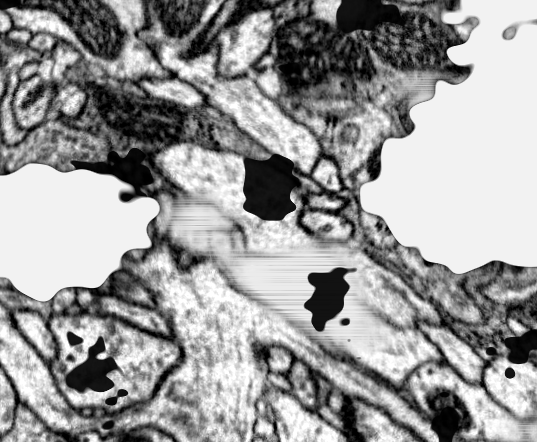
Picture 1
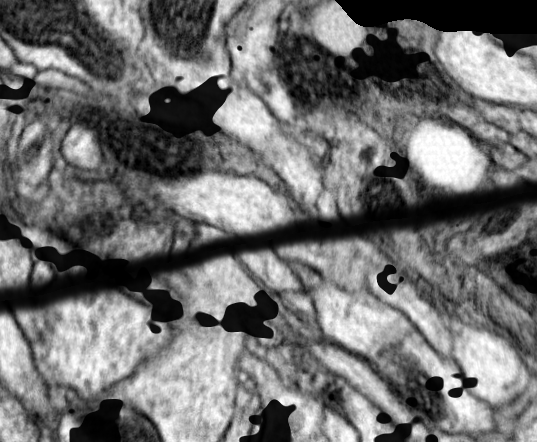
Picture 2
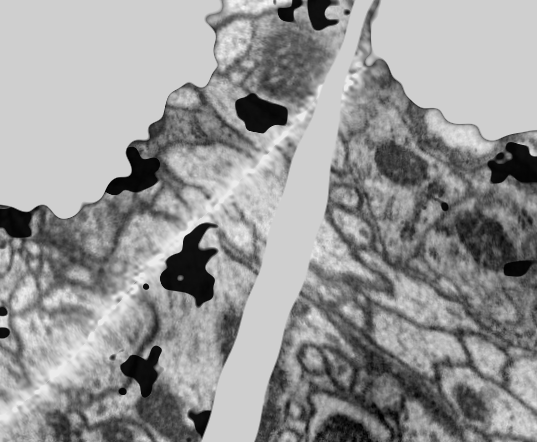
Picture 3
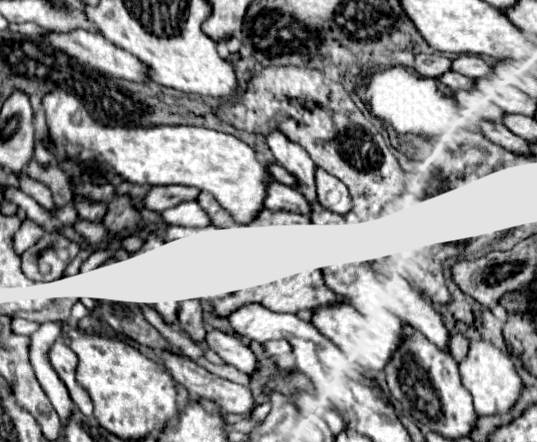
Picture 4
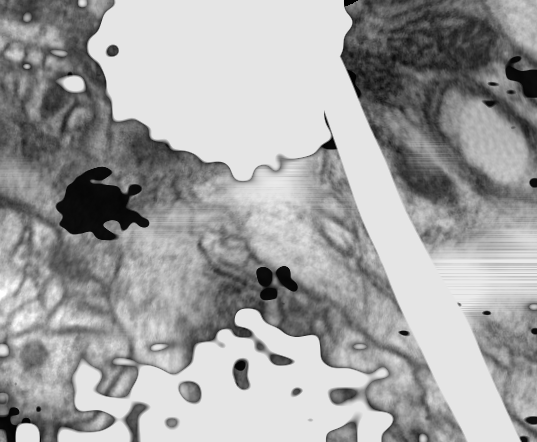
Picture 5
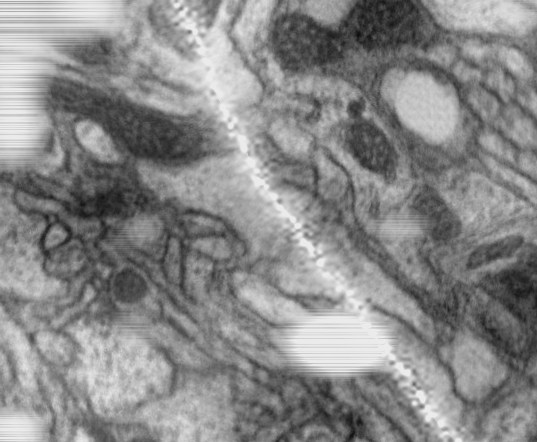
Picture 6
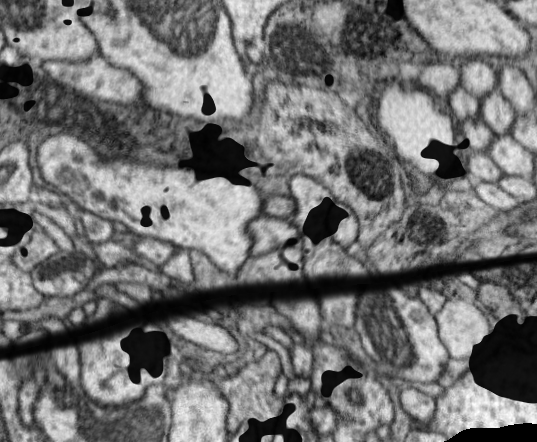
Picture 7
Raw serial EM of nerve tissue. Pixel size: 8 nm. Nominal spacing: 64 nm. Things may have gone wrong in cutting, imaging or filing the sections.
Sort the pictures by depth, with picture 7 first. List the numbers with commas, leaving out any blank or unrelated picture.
7, 4, 6, 2, 1, 3, 5

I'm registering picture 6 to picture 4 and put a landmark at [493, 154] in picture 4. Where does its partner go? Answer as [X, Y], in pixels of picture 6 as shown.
[495, 194]

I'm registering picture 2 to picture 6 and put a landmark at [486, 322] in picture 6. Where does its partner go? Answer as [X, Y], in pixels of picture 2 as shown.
[484, 308]

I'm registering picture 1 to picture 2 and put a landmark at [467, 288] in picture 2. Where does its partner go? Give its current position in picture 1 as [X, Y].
[492, 326]

